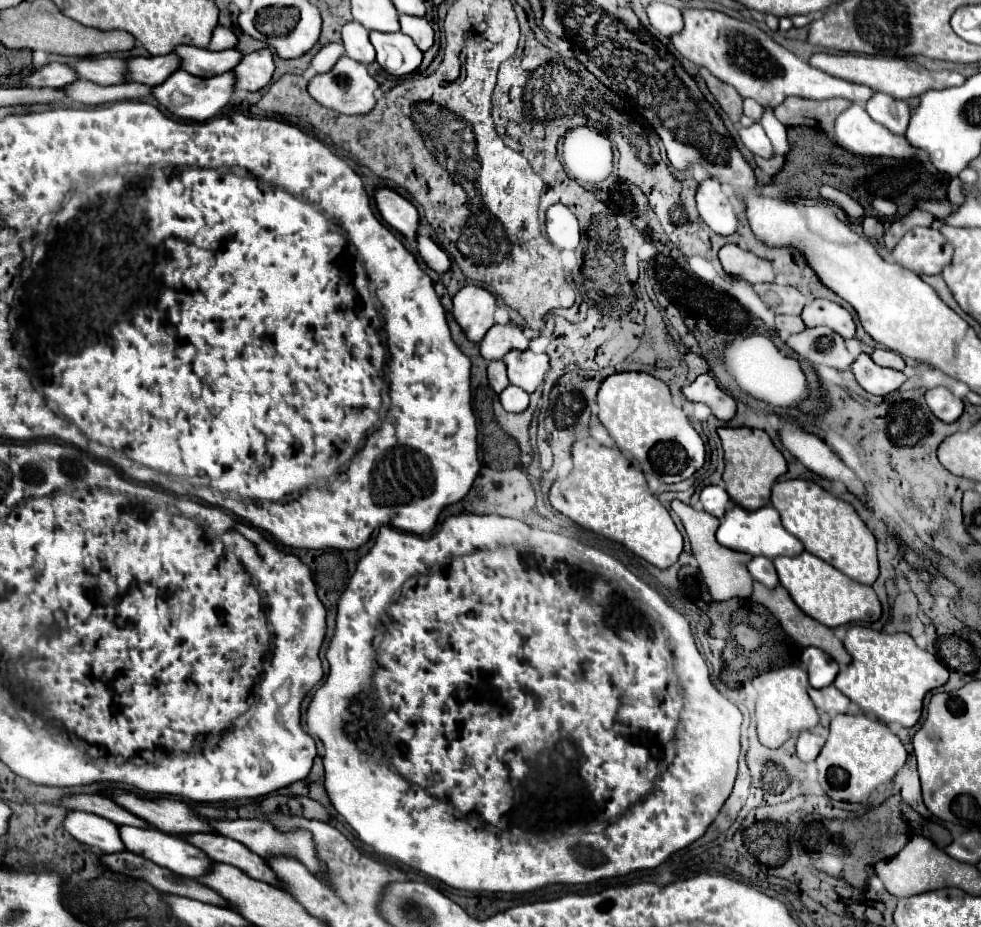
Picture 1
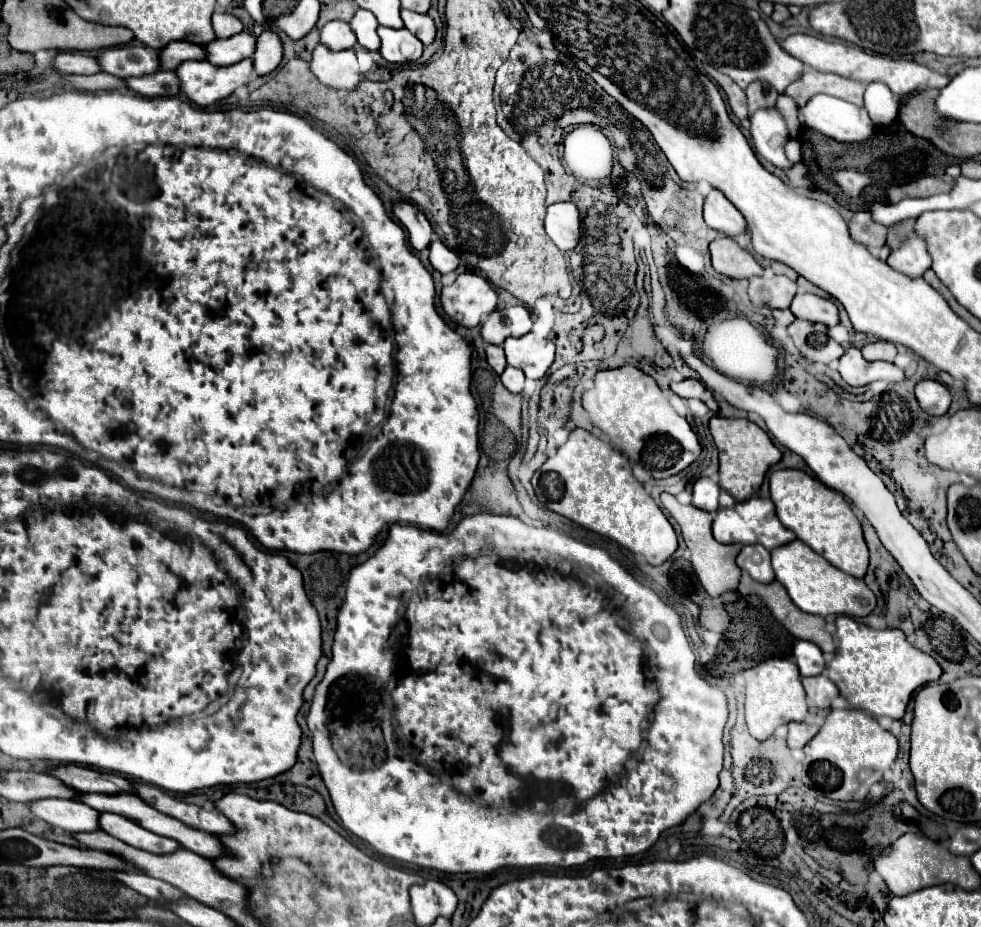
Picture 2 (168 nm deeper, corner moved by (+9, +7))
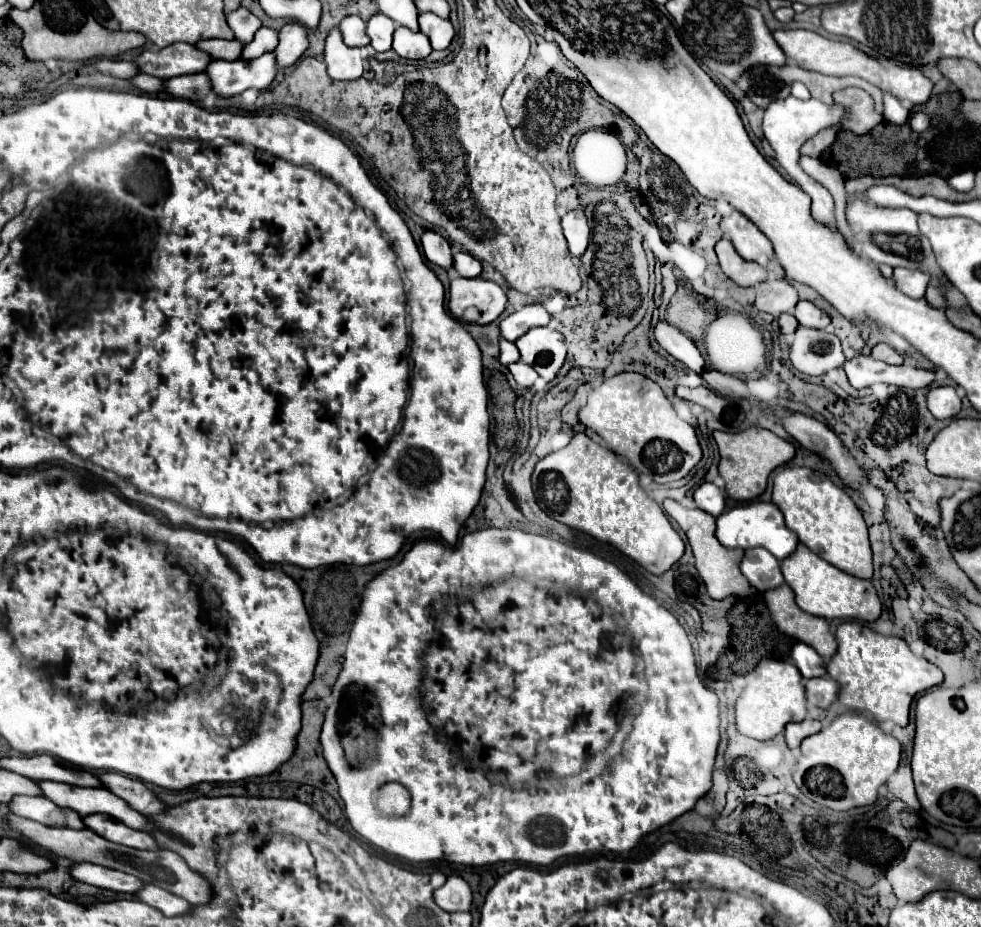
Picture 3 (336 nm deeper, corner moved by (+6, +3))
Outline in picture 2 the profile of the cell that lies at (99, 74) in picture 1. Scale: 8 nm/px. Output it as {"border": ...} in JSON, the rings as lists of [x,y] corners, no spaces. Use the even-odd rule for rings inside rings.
{"border":[[[129,45],[129,47],[111,47],[105,49],[99,57],[97,63],[101,65],[103,73],[115,75],[115,77],[139,77],[147,73],[155,73],[159,69],[159,59],[157,51],[141,45]]]}

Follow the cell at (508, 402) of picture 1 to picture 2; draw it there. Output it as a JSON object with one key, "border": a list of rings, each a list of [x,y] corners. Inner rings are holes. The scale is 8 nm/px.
{"border":[[[507,367],[501,375],[501,383],[505,385],[507,391],[511,393],[521,393],[523,391],[523,383],[525,383],[525,377],[523,377],[523,371],[515,369],[515,367]]]}

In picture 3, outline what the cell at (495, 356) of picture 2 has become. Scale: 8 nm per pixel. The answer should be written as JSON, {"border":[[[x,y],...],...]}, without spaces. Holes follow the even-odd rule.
{"border":[[[500,339],[500,363],[502,365],[510,365],[510,363],[514,363],[518,359],[520,359],[520,355],[518,355],[516,343],[506,341],[506,339]]]}

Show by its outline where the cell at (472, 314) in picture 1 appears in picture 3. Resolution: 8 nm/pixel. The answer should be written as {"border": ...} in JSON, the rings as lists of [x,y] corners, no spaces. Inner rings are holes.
{"border":[[[456,277],[450,283],[448,307],[450,307],[450,313],[458,319],[468,307],[476,307],[482,311],[482,317],[478,323],[486,325],[500,317],[500,313],[506,309],[506,303],[508,303],[506,291],[494,281],[486,281],[480,277],[478,279]]]}

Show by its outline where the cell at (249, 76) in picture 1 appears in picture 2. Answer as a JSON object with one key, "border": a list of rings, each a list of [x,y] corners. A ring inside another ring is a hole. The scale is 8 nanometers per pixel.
{"border":[[[263,31],[257,37],[257,47],[255,47],[255,55],[253,59],[253,71],[257,75],[267,75],[271,73],[283,57],[283,49],[281,49],[281,41],[273,31]]]}

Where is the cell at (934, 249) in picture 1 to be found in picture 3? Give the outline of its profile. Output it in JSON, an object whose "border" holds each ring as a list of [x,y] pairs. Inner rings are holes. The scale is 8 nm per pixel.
{"border":[[[896,267],[894,269],[894,283],[904,295],[908,295],[912,299],[922,299],[926,293],[926,287],[928,287],[928,275],[922,271]]]}

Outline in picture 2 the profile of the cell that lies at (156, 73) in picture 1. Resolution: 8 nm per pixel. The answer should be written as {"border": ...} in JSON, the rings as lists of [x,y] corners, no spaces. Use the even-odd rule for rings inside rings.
{"border":[[[175,41],[169,43],[159,51],[159,67],[161,71],[175,71],[179,63],[189,61],[189,59],[205,59],[203,47],[187,41]]]}

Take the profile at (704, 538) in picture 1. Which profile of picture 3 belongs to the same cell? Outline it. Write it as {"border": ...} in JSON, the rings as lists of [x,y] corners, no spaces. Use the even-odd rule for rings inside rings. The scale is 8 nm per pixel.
{"border":[[[666,499],[664,501],[664,509],[666,513],[680,525],[680,529],[686,533],[688,543],[694,551],[696,557],[696,569],[702,577],[702,581],[708,587],[708,593],[712,599],[726,599],[730,595],[734,597],[744,597],[746,591],[750,589],[750,583],[746,581],[746,577],[740,573],[740,561],[744,557],[742,549],[726,549],[720,545],[720,541],[716,539],[716,525],[714,525],[714,517],[702,509],[686,509],[680,503]]]}

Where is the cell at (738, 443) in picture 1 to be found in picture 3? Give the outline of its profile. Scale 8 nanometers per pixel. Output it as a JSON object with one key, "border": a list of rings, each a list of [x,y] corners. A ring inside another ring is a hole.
{"border":[[[750,427],[740,433],[726,433],[726,431],[714,431],[714,439],[720,449],[720,463],[718,471],[720,477],[726,481],[726,495],[734,501],[750,501],[764,493],[768,475],[778,467],[788,463],[794,457],[794,445],[780,439],[768,429],[762,427]]]}

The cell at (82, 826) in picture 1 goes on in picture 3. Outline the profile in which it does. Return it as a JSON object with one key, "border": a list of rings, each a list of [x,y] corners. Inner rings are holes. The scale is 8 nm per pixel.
{"border":[[[16,795],[10,803],[8,809],[14,815],[38,821],[48,827],[72,827],[72,829],[82,829],[82,817],[70,809],[62,809],[54,805],[46,797],[26,797],[26,795]]]}

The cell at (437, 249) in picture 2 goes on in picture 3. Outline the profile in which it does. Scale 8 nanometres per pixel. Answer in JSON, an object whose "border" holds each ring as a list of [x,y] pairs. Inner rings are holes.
{"border":[[[464,251],[454,253],[454,271],[460,277],[480,277],[482,263]]]}

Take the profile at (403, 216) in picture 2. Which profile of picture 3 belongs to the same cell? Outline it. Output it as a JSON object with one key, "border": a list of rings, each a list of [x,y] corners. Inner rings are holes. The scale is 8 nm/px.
{"border":[[[426,231],[422,235],[422,247],[424,247],[424,253],[430,263],[444,267],[444,269],[452,269],[452,265],[454,265],[452,247],[442,235],[438,235],[434,231]]]}

